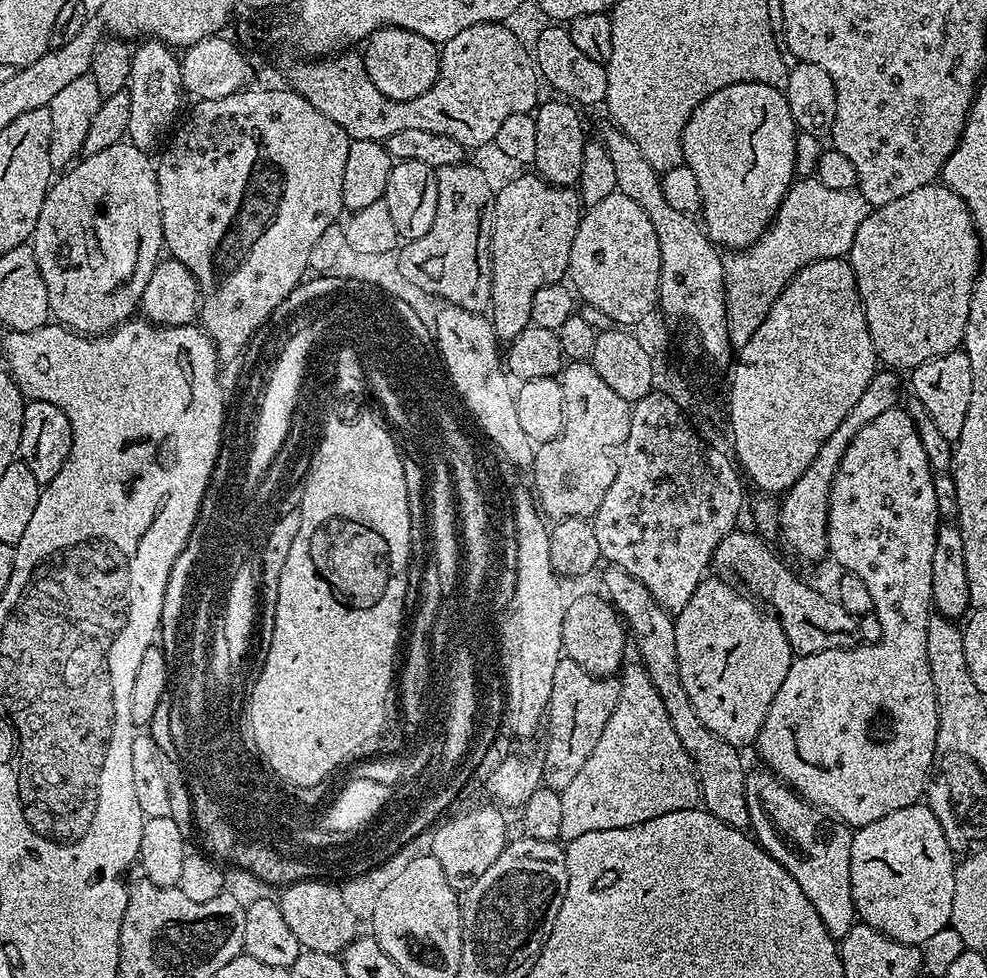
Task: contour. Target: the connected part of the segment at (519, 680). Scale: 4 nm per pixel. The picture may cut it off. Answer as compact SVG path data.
M531 495L515 497L519 507L516 526L516 594L514 607L509 614L504 632L504 662L508 675L508 711L510 720L506 727L526 737L536 736L540 730L537 721L548 715L548 703L554 686L558 683L556 671L564 652L564 618L566 603L560 593L561 581L552 565L553 537L548 537L549 525Z

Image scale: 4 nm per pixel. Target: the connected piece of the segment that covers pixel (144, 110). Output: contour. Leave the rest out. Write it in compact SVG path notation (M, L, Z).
M144 42L132 59L132 83L130 85L130 103L126 114L130 116L128 132L132 135L132 144L140 152L152 152L155 148L163 149L168 135L176 128L180 120L180 111L186 108L185 93L182 91L182 67L168 52L169 49L160 42Z

